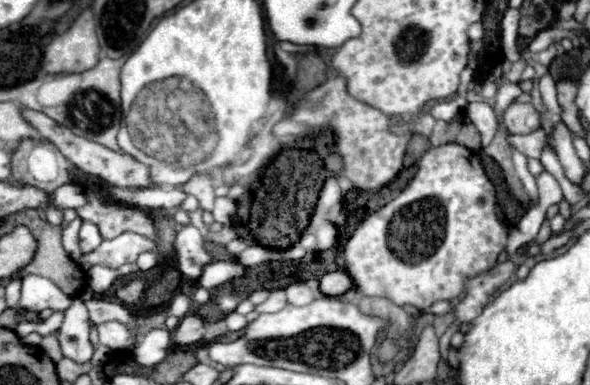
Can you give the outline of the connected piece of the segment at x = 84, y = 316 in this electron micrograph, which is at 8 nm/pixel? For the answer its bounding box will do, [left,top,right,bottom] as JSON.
[58,298,94,362]

